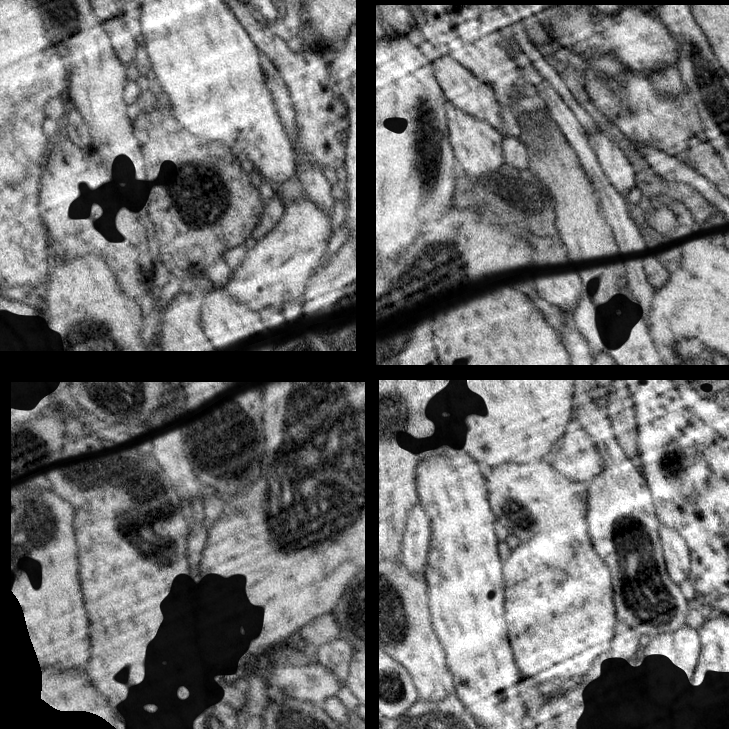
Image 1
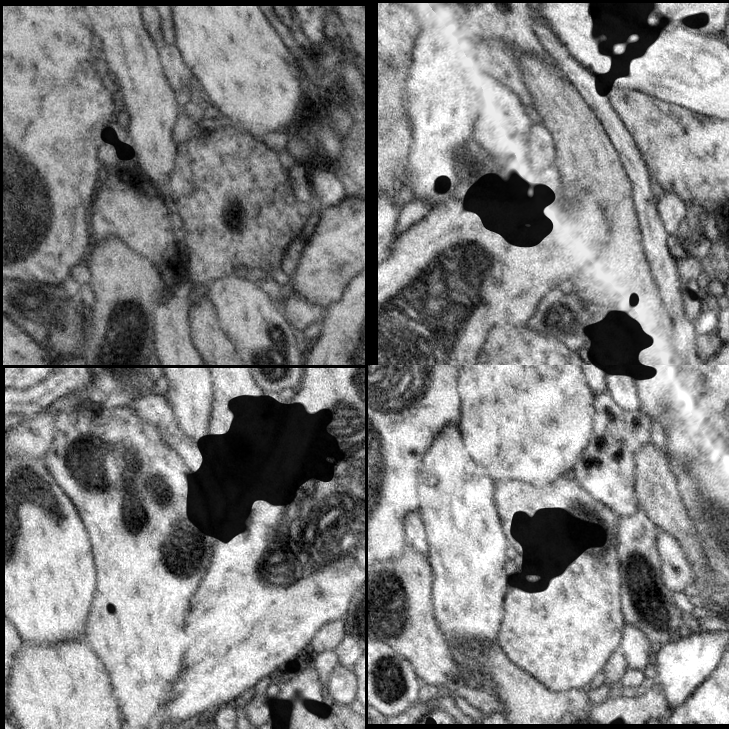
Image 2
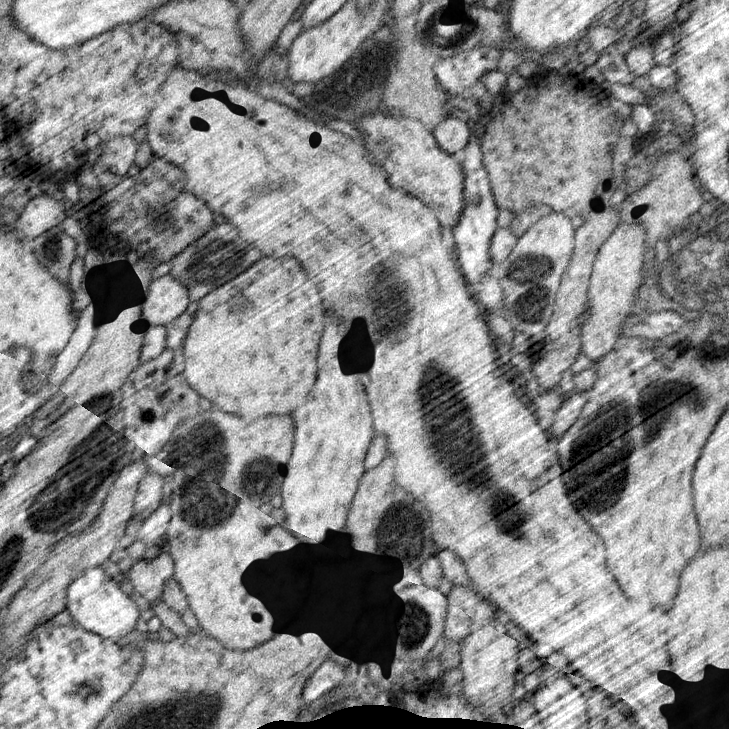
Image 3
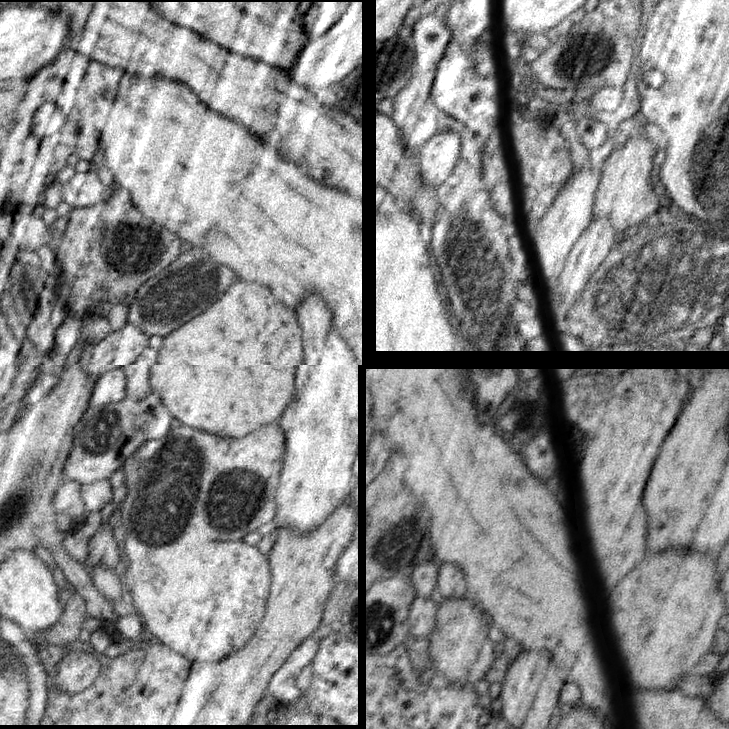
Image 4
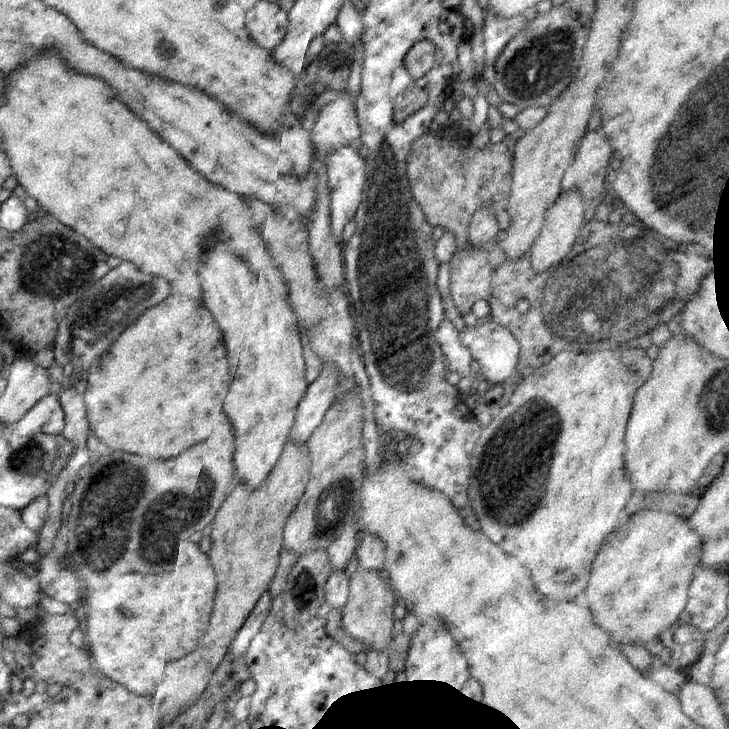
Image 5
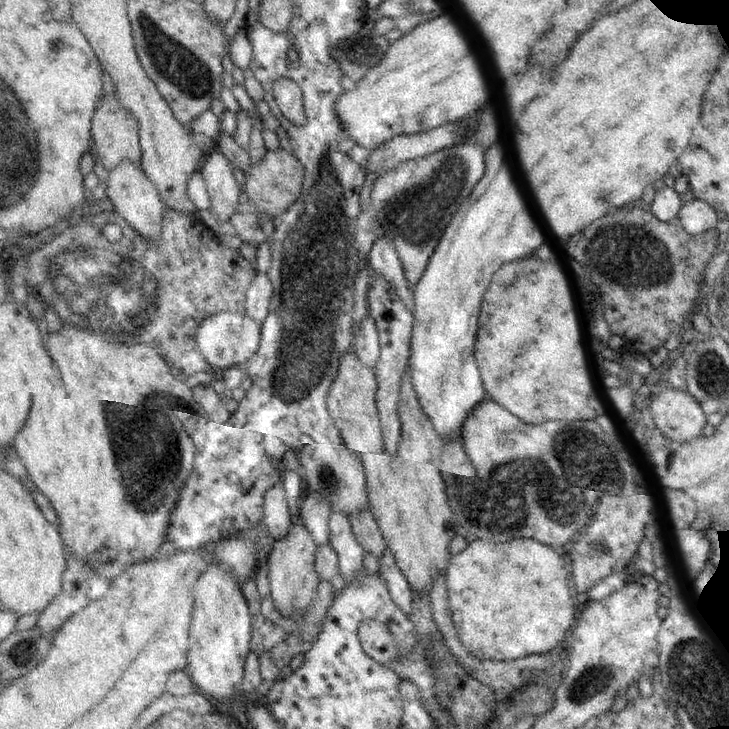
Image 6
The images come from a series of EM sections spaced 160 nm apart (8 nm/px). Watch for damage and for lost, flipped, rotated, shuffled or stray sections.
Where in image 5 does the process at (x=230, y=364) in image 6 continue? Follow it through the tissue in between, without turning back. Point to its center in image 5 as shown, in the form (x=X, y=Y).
(x=497, y=352)

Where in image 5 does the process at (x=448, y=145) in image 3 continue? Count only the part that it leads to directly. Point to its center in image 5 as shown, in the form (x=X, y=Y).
(x=346, y=169)

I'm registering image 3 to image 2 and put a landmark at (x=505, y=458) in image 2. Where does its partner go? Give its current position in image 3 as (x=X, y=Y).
(x=276, y=405)

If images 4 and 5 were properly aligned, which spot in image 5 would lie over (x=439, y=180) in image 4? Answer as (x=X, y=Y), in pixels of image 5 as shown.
(x=361, y=192)

